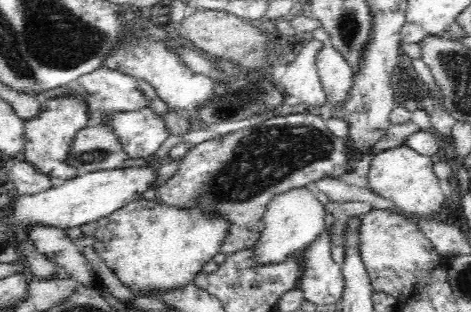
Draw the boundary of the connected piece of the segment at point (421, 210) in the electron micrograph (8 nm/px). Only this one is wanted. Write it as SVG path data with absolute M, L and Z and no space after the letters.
M402 146L378 153L370 161L367 187L374 193L392 200L402 211L428 218L445 205L446 190L439 184L432 160L415 149Z

